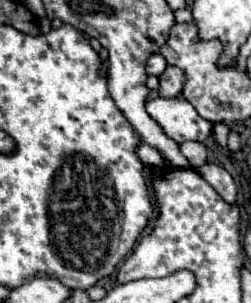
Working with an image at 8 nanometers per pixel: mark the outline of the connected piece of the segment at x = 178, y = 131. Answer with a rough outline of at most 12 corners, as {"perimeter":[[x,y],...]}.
{"perimeter":[[152,98],[146,112],[174,142],[204,142],[212,122],[182,98]]}

